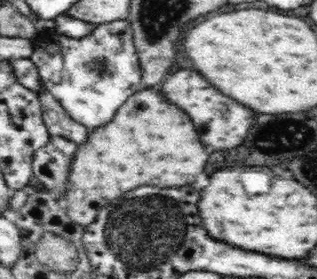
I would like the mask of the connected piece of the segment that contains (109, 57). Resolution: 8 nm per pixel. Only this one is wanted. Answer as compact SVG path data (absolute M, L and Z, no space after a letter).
M129 17L99 24L99 28L83 39L46 32L29 59L35 65L42 83L63 109L87 129L111 121L117 109L142 90L133 25Z

